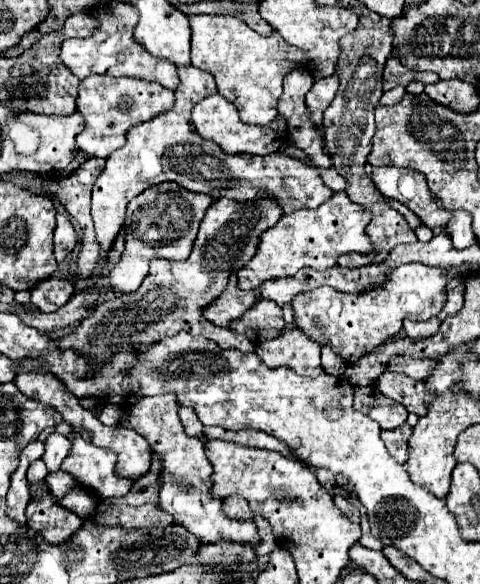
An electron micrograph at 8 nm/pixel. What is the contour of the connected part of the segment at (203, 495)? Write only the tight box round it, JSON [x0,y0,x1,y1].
[119,393,259,549]

